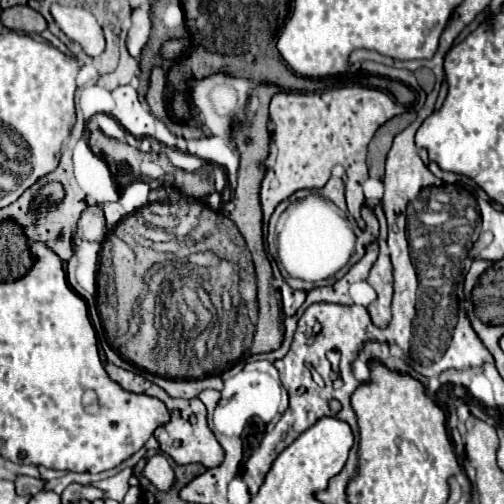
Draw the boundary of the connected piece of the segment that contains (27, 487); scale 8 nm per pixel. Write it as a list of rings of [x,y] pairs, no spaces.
[[[18,476],[16,478],[16,492],[22,496],[32,496],[44,490],[44,480],[42,478],[30,478],[30,476]]]

